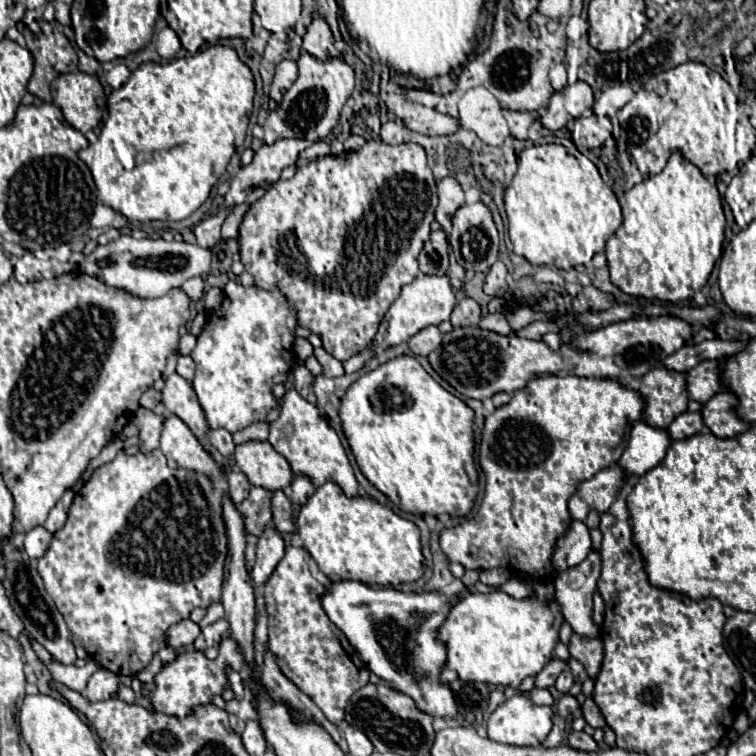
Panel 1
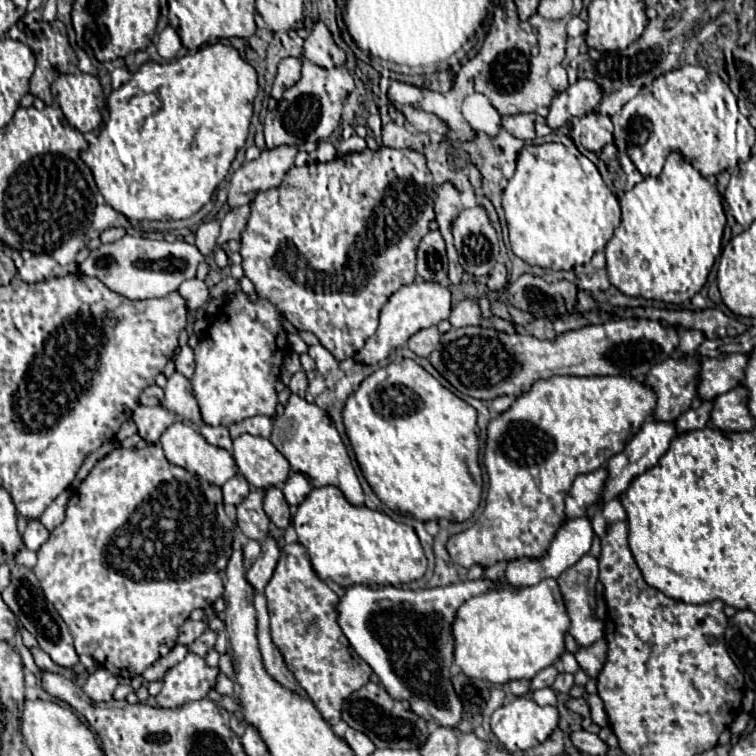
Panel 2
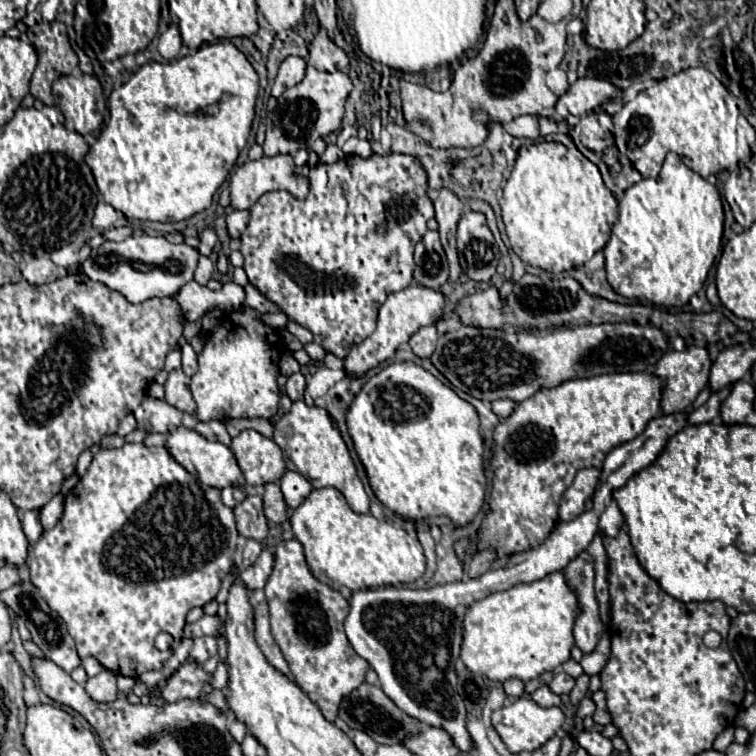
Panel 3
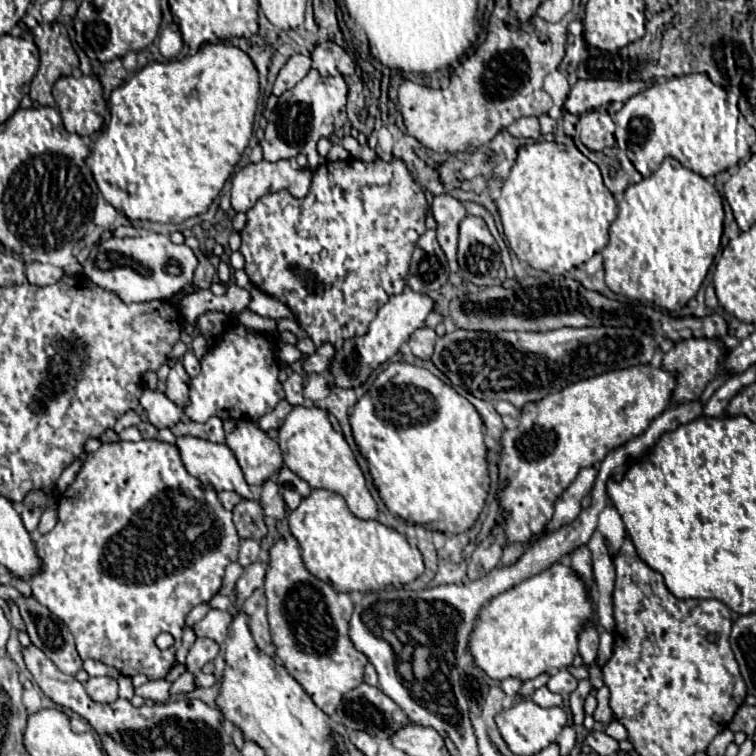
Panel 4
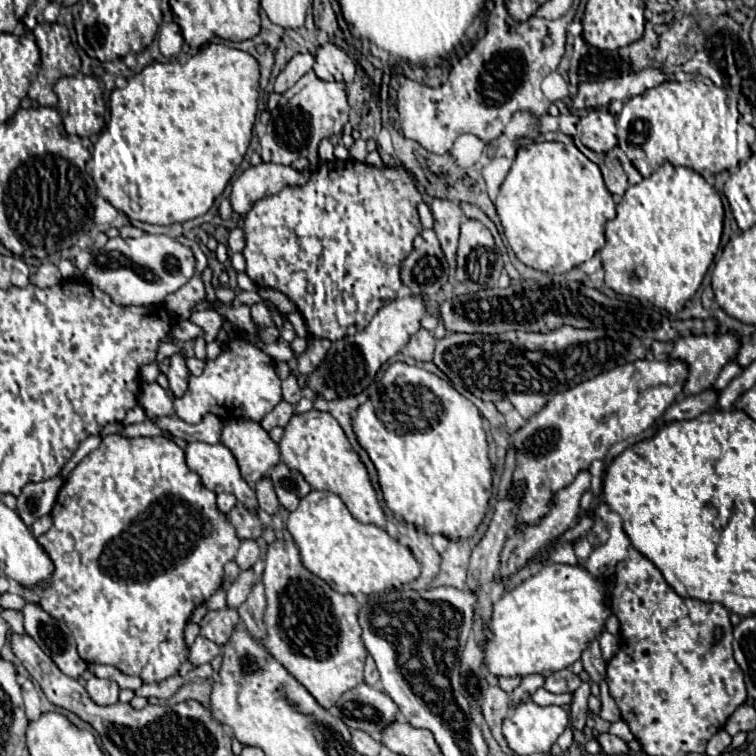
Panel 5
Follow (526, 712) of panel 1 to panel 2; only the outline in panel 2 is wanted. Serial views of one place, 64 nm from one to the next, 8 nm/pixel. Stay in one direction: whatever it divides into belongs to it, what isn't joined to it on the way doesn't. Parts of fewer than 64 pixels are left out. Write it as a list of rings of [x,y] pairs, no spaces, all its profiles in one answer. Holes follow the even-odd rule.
[[[518,696],[516,700],[512,700],[510,704],[500,706],[492,714],[490,726],[492,726],[492,732],[498,738],[498,742],[508,752],[516,752],[516,750],[536,748],[538,744],[542,744],[558,728],[558,720],[560,720],[560,714],[558,714],[556,706],[538,706],[528,696]]]

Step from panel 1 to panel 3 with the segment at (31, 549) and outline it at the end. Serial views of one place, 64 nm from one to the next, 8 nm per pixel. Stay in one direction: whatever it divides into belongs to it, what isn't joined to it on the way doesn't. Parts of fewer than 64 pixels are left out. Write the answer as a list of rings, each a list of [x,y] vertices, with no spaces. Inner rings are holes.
[[[26,510],[24,518],[22,518],[22,526],[24,526],[24,534],[28,536],[28,542],[34,544],[42,534],[42,524],[40,524],[40,518],[38,518],[38,510]]]

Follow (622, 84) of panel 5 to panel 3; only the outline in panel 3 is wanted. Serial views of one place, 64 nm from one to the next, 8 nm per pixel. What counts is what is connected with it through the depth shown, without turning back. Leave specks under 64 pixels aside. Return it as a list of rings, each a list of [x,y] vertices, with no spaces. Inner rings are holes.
[[[578,78],[568,88],[568,92],[558,98],[554,120],[556,122],[564,120],[568,115],[582,116],[586,112],[600,108],[604,102],[614,100],[614,98],[622,98],[622,96],[624,96],[624,92],[606,80]]]

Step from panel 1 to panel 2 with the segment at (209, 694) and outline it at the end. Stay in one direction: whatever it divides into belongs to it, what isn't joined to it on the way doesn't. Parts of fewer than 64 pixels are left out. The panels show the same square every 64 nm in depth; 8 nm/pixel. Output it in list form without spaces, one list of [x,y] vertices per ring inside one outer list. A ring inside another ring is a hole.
[[[188,652],[188,656],[178,662],[162,680],[162,690],[156,696],[158,706],[178,708],[192,700],[206,698],[208,690],[214,688],[218,668],[210,668],[204,658]]]

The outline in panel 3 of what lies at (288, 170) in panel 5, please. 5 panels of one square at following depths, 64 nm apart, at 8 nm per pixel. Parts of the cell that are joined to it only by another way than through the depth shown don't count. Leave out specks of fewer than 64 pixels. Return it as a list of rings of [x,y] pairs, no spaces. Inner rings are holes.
[[[280,154],[274,158],[262,156],[256,162],[246,162],[240,166],[232,176],[230,176],[230,198],[232,198],[232,208],[234,210],[248,210],[262,194],[272,192],[272,190],[288,190],[290,194],[298,194],[298,188],[302,186],[300,176],[296,174],[296,166],[292,162],[290,154]]]

